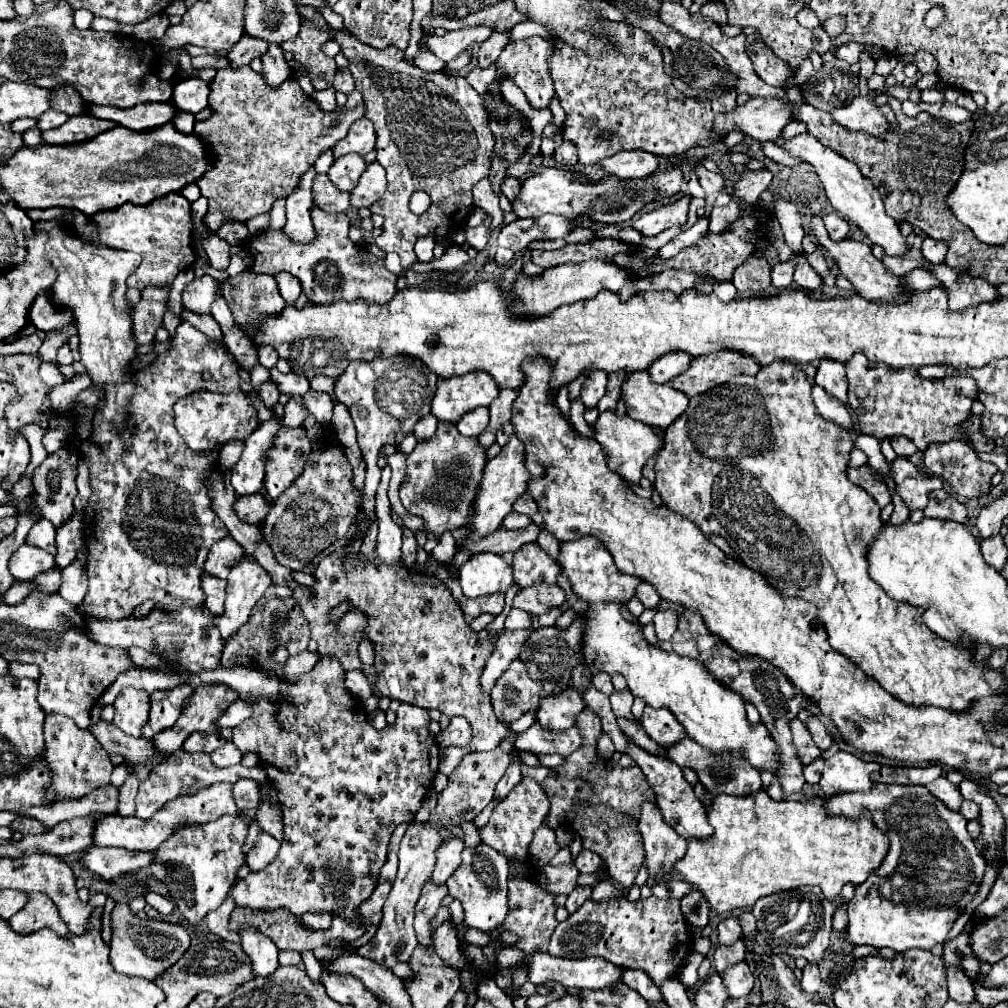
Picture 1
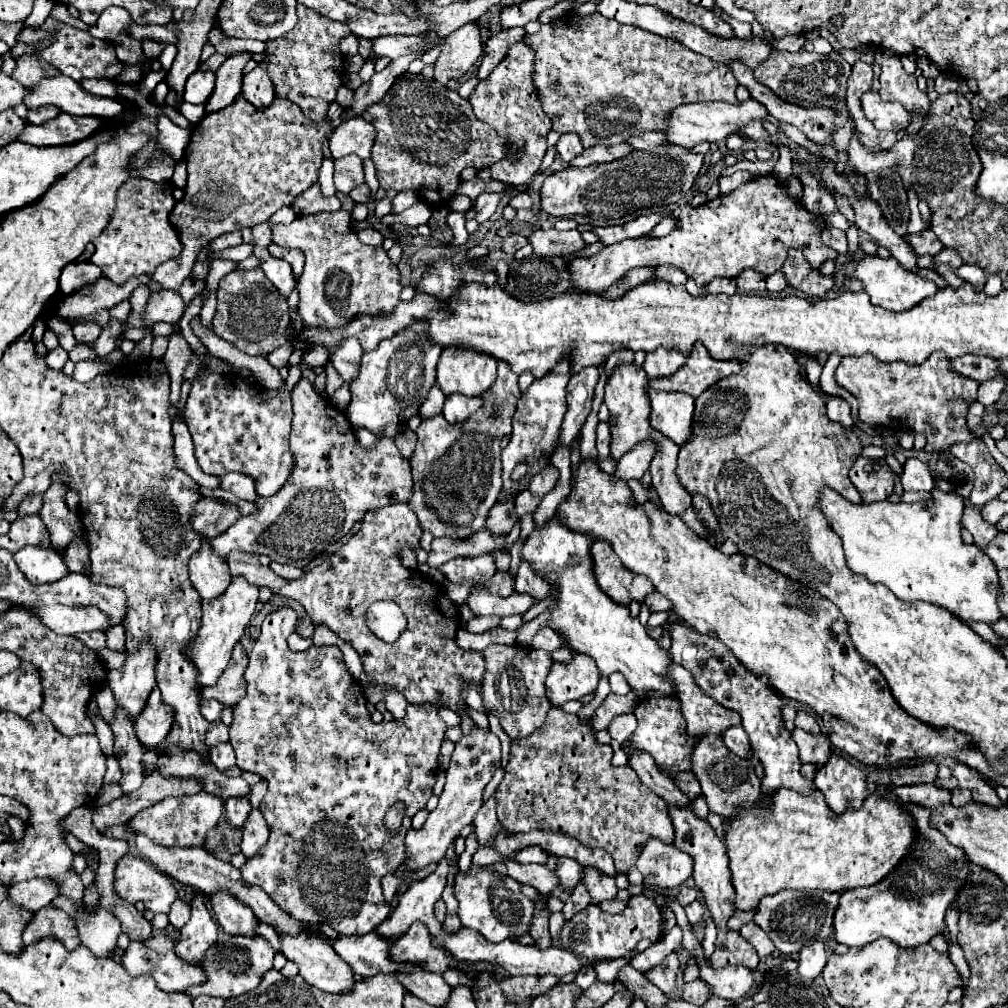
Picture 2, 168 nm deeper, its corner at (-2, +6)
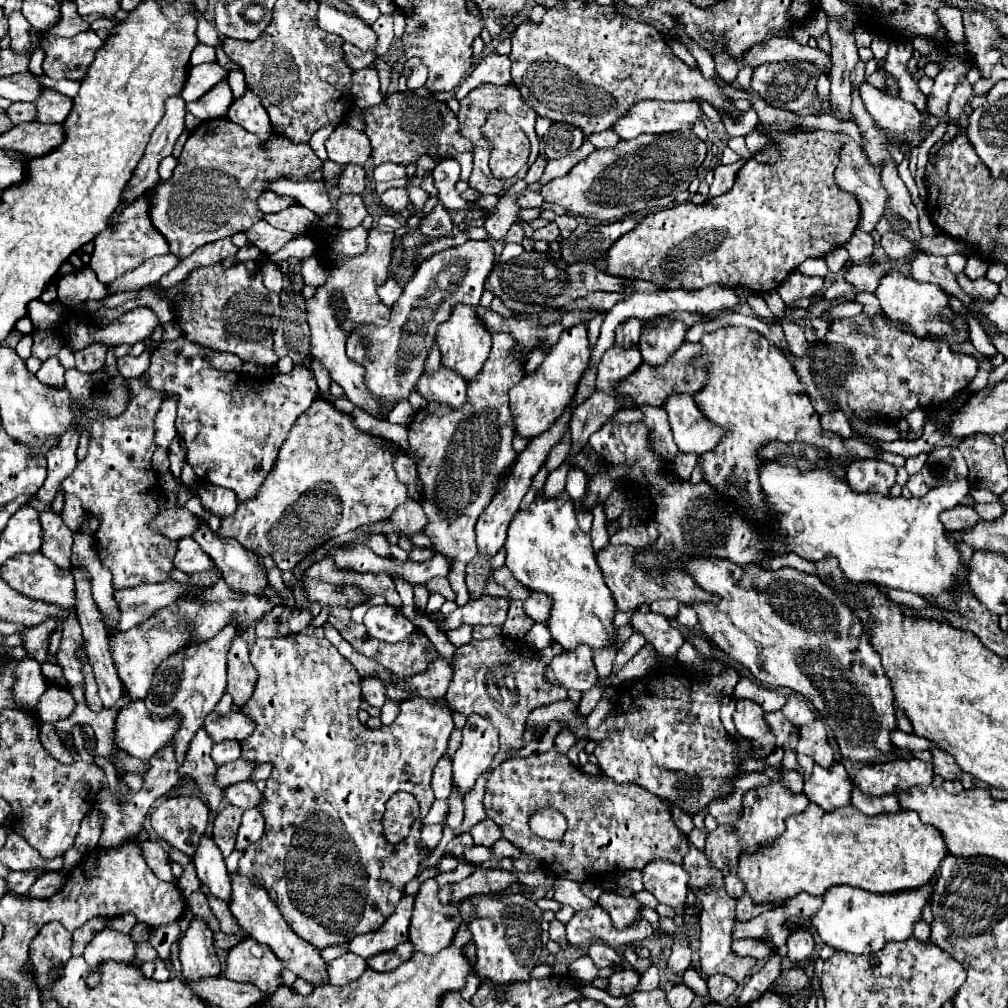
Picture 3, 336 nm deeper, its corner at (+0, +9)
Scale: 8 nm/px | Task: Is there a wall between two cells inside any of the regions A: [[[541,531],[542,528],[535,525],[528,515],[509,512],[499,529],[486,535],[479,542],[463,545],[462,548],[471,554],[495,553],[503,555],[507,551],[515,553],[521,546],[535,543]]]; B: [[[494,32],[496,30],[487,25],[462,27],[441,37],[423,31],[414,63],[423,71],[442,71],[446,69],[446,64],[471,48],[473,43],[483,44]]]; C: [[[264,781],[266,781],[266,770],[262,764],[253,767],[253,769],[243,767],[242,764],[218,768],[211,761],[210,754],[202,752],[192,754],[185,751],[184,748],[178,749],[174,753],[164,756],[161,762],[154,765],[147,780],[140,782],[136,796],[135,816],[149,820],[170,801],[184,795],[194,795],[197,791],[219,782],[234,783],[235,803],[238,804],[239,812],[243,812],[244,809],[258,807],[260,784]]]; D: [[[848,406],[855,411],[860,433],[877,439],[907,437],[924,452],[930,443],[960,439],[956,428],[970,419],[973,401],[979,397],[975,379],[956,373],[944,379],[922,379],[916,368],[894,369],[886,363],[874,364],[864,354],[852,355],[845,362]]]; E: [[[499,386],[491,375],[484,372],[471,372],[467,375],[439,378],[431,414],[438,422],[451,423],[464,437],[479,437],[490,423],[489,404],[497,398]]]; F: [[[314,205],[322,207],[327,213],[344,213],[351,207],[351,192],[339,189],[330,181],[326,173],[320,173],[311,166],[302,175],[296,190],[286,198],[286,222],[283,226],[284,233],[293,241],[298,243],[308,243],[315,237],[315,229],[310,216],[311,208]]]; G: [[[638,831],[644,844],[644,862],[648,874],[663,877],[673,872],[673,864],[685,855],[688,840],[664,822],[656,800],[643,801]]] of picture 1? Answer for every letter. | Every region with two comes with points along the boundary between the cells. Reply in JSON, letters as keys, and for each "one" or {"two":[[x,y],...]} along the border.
{"A":{"two":[[531,522],[522,528],[505,529],[501,526]]},"B":{"two":[[429,34],[424,44],[446,63]]},"C":{"two":[[260,783],[255,778],[242,777],[234,784]]},"D":"one","E":{"two":[[487,408],[485,406],[475,407],[466,413],[456,425]]},"F":{"two":[[318,174],[313,179],[311,186],[314,204]]},"G":"one"}

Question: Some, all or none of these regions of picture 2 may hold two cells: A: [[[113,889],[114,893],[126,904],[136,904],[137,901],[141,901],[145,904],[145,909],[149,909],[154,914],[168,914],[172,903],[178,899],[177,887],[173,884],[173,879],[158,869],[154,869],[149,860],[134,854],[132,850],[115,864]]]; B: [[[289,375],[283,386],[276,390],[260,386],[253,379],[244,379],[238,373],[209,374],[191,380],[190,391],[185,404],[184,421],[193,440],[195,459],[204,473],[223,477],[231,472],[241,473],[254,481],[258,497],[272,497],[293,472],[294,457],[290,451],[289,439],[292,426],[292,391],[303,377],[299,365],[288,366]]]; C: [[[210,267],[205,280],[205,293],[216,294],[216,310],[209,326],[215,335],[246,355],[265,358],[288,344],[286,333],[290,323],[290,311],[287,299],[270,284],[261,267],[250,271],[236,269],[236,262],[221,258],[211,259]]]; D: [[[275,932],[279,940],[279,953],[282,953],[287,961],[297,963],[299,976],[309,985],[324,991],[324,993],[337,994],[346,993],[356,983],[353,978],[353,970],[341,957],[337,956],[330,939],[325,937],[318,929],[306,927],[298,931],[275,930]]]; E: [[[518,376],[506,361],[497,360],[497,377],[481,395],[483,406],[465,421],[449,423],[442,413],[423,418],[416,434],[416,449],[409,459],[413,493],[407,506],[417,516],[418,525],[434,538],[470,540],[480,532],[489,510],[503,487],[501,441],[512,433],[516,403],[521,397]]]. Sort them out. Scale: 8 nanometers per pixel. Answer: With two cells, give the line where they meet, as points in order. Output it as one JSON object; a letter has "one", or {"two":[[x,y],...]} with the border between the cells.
{"A":"one","B":"one","C":{"two":[[235,267],[216,284],[216,293]]},"D":"one","E":"one"}

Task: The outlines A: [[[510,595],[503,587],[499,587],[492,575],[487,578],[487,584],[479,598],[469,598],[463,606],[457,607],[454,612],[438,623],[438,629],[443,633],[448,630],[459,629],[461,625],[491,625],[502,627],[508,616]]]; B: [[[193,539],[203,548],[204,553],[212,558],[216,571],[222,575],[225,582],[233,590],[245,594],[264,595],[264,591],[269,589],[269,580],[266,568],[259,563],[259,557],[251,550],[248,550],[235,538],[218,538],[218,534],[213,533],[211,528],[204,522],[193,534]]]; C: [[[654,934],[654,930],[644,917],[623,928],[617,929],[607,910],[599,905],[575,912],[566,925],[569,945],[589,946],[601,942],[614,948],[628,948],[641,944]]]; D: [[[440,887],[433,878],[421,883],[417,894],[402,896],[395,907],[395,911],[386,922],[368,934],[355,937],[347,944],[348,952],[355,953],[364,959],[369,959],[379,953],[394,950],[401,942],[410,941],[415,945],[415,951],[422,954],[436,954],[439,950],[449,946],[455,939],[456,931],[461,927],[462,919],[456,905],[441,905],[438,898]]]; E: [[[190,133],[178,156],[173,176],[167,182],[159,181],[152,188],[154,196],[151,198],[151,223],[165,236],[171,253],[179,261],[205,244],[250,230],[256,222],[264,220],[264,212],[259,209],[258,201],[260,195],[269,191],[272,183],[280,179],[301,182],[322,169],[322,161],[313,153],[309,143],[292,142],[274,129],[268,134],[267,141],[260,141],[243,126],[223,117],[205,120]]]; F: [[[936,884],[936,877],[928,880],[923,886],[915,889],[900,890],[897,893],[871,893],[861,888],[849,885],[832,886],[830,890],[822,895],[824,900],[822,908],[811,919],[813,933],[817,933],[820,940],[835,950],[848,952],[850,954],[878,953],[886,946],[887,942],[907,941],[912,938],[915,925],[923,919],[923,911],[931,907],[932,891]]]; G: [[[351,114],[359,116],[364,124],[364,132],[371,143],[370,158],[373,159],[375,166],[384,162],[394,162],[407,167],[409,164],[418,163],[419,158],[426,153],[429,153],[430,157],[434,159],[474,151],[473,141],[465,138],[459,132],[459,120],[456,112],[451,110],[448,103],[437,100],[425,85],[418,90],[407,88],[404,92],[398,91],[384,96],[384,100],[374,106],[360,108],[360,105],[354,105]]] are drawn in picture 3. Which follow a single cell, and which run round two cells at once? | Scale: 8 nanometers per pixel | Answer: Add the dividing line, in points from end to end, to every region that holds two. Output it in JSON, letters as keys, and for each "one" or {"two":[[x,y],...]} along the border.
{"A":{"two":[[482,595],[501,596],[509,599]]},"B":"one","C":"one","D":{"two":[[415,895],[410,922],[407,926],[408,940]]},"E":"one","F":"one","G":"one"}

